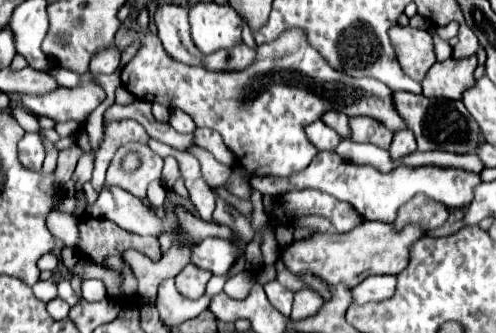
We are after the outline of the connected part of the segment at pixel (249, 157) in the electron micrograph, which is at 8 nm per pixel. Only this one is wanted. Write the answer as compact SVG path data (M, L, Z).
M121 26L115 34L115 44L119 52L123 52L133 42L139 42L139 50L121 70L123 86L135 94L137 98L145 98L151 102L159 102L169 110L187 112L199 128L217 130L223 136L225 146L233 152L237 162L253 176L281 176L287 178L299 170L305 170L311 160L317 156L317 148L307 140L305 126L321 120L321 116L329 110L339 110L349 116L373 116L375 120L383 120L389 124L393 132L397 128L405 128L405 122L393 112L393 102L389 100L389 88L373 78L353 78L345 72L339 72L327 64L327 60L309 44L303 28L287 28L277 40L257 46L257 56L251 66L243 70L231 72L211 72L201 66L187 66L173 60L157 34L153 32L137 32L129 26Z

